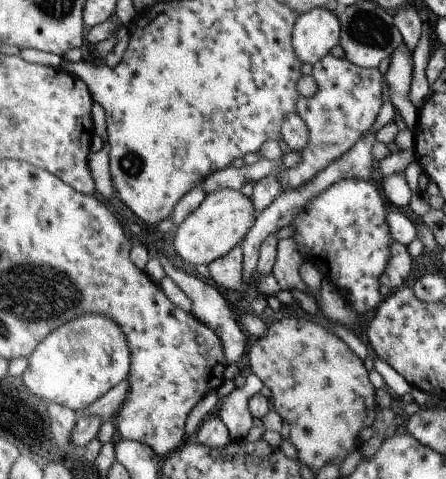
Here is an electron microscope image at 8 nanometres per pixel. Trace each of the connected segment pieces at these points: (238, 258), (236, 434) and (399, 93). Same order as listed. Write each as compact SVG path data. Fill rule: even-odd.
M237 245L226 256L222 256L208 265L210 271L209 281L217 288L239 291L244 285L242 264L243 251L241 246Z
M252 373L248 374L242 388L234 391L222 400L219 418L229 431L231 440L246 439L253 428L253 417L249 412L248 402L253 395L260 393L263 383Z
M401 49L396 51L391 59L385 75L389 97L395 104L396 111L402 116L402 121L406 123L406 127L413 132L418 123L419 112L414 105L407 103L413 78L412 56Z

